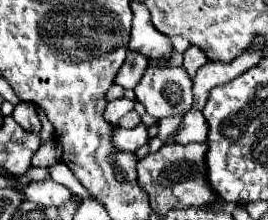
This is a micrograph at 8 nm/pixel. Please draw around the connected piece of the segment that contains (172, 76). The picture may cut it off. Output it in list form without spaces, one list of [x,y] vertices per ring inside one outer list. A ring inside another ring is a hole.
[[[150,67],[134,87],[136,99],[152,117],[184,115],[192,103],[192,81],[182,67]]]

